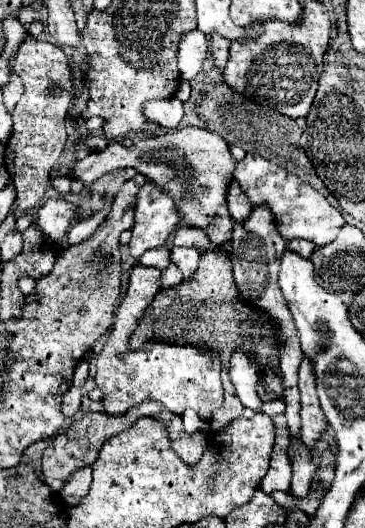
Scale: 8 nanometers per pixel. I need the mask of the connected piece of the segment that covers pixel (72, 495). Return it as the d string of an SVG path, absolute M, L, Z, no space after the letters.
M85 468L85 470L77 470L71 480L63 486L61 490L61 496L63 500L69 504L69 506L77 506L81 502L81 498L89 492L89 486L91 486L91 468Z

